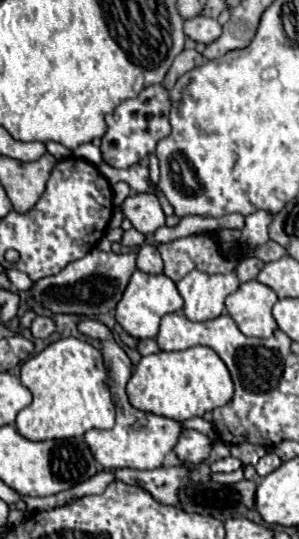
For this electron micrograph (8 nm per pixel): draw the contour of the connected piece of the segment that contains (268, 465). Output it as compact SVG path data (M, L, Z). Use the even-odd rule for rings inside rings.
M266 453L260 461L258 461L258 465L256 465L256 471L258 471L258 475L260 477L266 477L268 473L272 473L274 469L278 469L280 467L280 463L282 463L282 459L276 455L276 453Z

